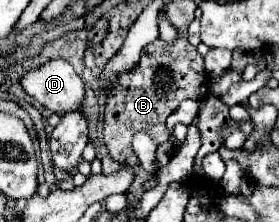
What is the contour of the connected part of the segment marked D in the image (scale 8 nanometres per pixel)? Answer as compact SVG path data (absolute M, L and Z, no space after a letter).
M51 60L39 70L23 76L21 86L55 114L81 110L85 104L85 88L73 66L65 60Z

